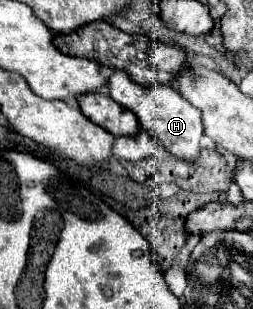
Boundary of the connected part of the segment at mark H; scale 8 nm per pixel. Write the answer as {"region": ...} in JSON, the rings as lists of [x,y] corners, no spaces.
{"region":[[[114,71],[108,79],[106,87],[110,89],[110,97],[130,109],[136,117],[140,127],[144,127],[156,141],[160,141],[172,155],[180,159],[196,159],[200,153],[200,137],[204,133],[200,111],[192,107],[174,87],[170,85],[138,85],[130,81],[126,71]]]}

